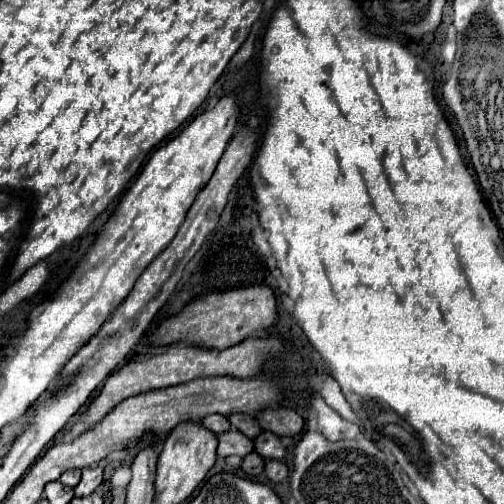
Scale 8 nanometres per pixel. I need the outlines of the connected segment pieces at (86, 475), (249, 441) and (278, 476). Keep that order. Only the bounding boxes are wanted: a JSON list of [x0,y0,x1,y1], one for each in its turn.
[[75,466,103,498],[217,430,255,456],[265,460,289,482]]

